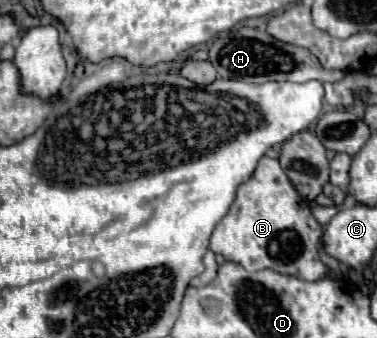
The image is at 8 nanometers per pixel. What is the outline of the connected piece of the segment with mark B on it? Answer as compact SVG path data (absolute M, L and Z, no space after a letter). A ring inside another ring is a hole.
M262 158L256 172L236 190L228 214L216 224L210 250L242 264L248 272L270 268L302 280L320 280L328 272L318 256L320 236L322 226L314 220L308 202L290 184L278 160Z

